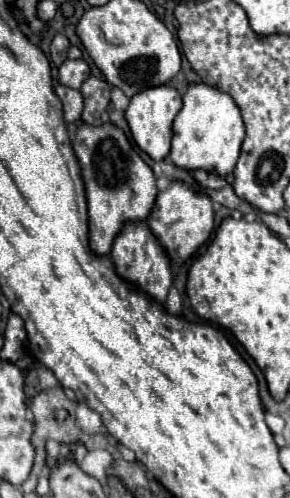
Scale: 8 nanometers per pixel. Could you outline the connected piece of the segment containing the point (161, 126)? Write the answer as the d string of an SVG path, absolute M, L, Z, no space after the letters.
M158 85L150 89L142 89L130 99L130 105L126 109L126 121L130 125L132 137L136 145L148 153L154 161L162 161L170 153L170 141L172 141L172 121L178 115L178 109L182 109L182 95L170 87L170 85Z

